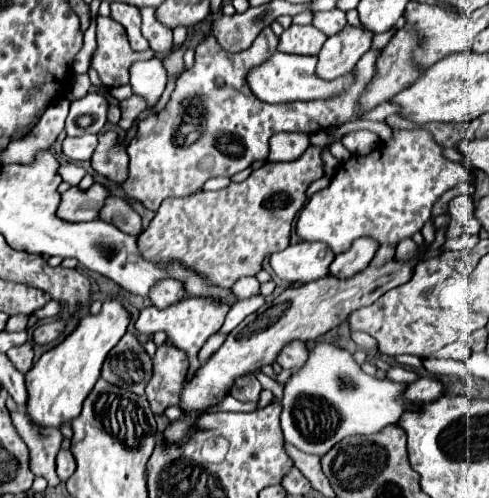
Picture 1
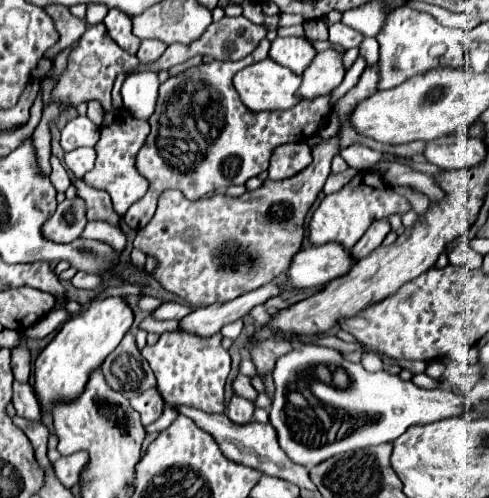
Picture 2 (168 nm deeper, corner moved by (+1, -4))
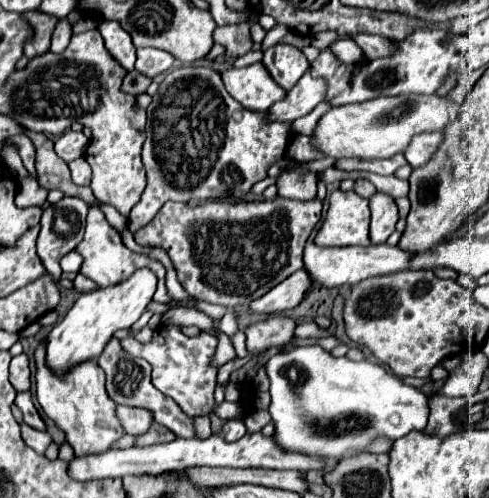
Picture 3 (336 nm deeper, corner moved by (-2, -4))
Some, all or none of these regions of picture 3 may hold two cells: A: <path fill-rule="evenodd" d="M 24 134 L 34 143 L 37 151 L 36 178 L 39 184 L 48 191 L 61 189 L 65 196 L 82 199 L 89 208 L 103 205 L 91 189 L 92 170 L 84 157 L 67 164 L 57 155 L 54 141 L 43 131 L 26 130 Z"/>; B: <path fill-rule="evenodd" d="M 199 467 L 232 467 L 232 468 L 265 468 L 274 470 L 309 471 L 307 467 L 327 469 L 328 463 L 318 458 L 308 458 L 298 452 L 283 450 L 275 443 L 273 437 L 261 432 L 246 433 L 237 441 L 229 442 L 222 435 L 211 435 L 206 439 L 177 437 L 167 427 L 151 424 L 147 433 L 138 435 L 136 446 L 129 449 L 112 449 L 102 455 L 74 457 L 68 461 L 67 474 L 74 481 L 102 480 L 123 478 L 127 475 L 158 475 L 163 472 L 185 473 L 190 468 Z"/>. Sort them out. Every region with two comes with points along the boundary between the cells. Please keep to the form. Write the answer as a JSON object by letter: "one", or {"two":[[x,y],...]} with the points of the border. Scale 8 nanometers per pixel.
{"A":{"two":[[68,164],[70,177],[77,184],[89,186]]},"B":{"two":[[176,436],[173,440],[167,442],[136,446]]}}

